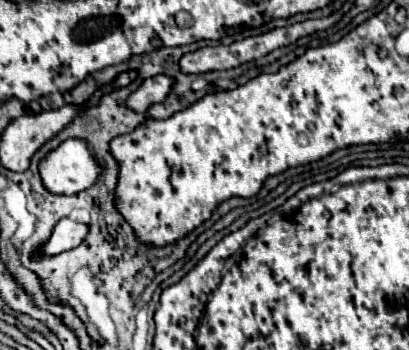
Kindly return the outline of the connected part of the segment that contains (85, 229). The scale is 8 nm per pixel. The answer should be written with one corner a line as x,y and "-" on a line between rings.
63,218
55,226
49,242
43,246
43,252
45,254
59,254
59,252
77,248
87,238
87,234
89,234
89,224
81,224
71,218

